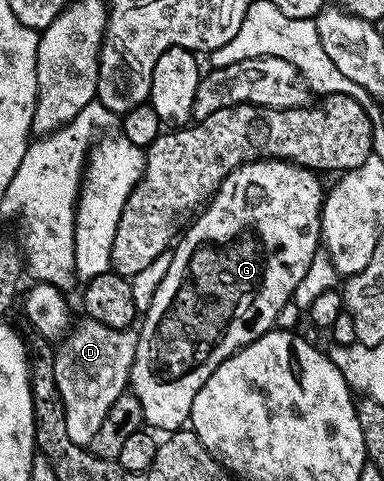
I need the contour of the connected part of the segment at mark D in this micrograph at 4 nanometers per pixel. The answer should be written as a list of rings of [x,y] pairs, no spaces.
[[[89,319],[75,324],[66,336],[57,342],[54,350],[56,387],[60,387],[60,399],[64,399],[64,423],[68,427],[68,439],[77,445],[90,446],[92,435],[100,431],[100,423],[109,415],[112,403],[127,392],[132,371],[132,359],[136,359],[138,329],[104,327]]]

